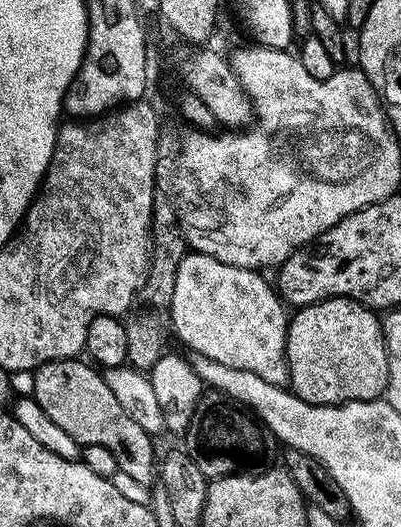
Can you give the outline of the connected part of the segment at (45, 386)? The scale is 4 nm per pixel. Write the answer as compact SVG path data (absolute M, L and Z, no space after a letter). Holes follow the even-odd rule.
M85 360L67 362L49 362L40 366L34 373L35 392L39 408L71 436L83 448L98 446L107 448L111 456L115 456L115 464L120 473L132 476L138 484L152 487L159 478L159 454L153 447L154 439L131 416L127 416L123 404L115 400L115 392L111 392L105 383L104 373L94 368ZM93 369L93 370L92 370ZM154 481L154 483L153 483Z

